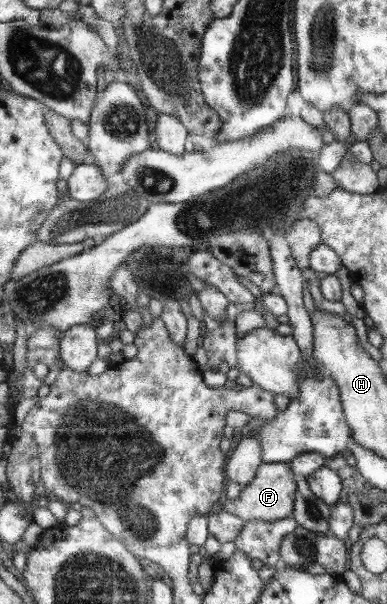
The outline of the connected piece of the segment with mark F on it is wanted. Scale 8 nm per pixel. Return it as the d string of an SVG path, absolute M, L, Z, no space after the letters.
M263 462L258 467L254 480L240 492L240 496L223 504L224 511L238 516L244 521L277 521L292 516L294 496L296 494L296 479L288 463Z

